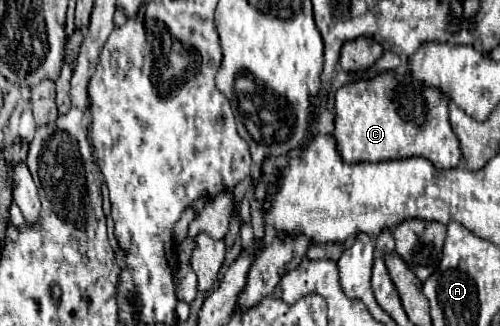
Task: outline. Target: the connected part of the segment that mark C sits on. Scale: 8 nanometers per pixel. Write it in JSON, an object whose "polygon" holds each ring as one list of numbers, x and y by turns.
{"polygon":[[405,63,377,77,359,79,337,89,333,137,341,159,347,163,405,157,425,157,437,169,451,169,461,163,459,139,449,125,445,95,413,79]]}

